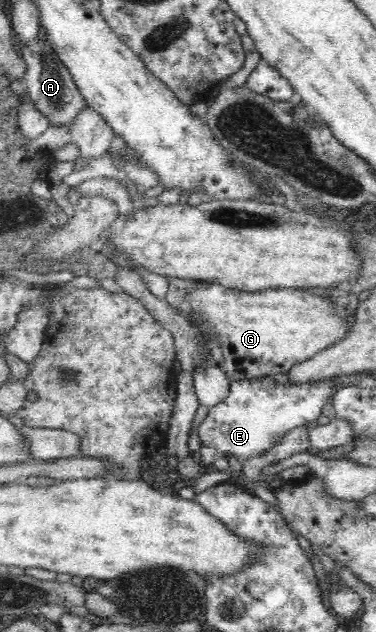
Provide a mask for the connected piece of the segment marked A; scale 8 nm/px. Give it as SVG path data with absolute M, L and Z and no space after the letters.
M41 35L35 36L22 45L22 54L27 62L26 90L36 109L49 117L51 127L71 125L71 121L77 117L79 111L83 111L87 107L87 103L69 70L53 48L51 38L44 36L41 40Z

